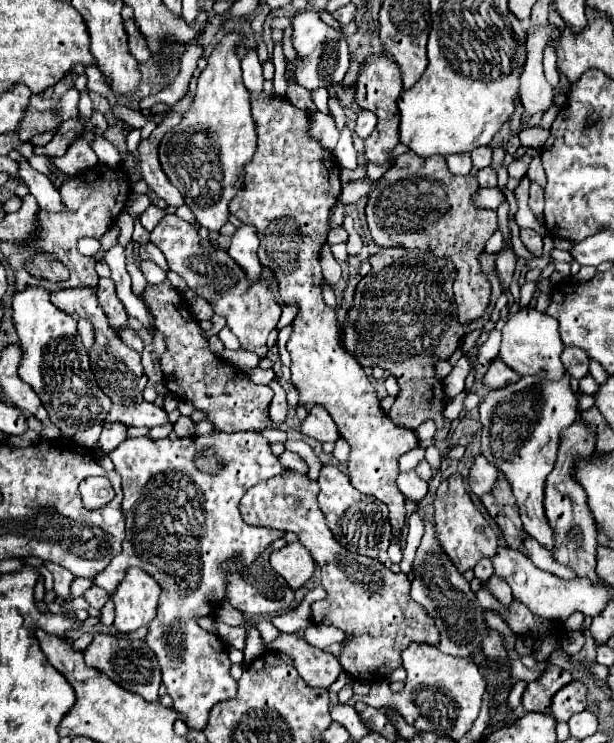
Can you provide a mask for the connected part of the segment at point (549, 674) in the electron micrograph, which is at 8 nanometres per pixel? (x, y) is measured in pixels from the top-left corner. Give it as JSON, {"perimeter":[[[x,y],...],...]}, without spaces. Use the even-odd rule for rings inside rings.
{"perimeter":[[[548,666],[546,672],[530,682],[522,696],[522,708],[526,712],[550,712],[552,696],[572,680],[570,672],[558,666]]]}

